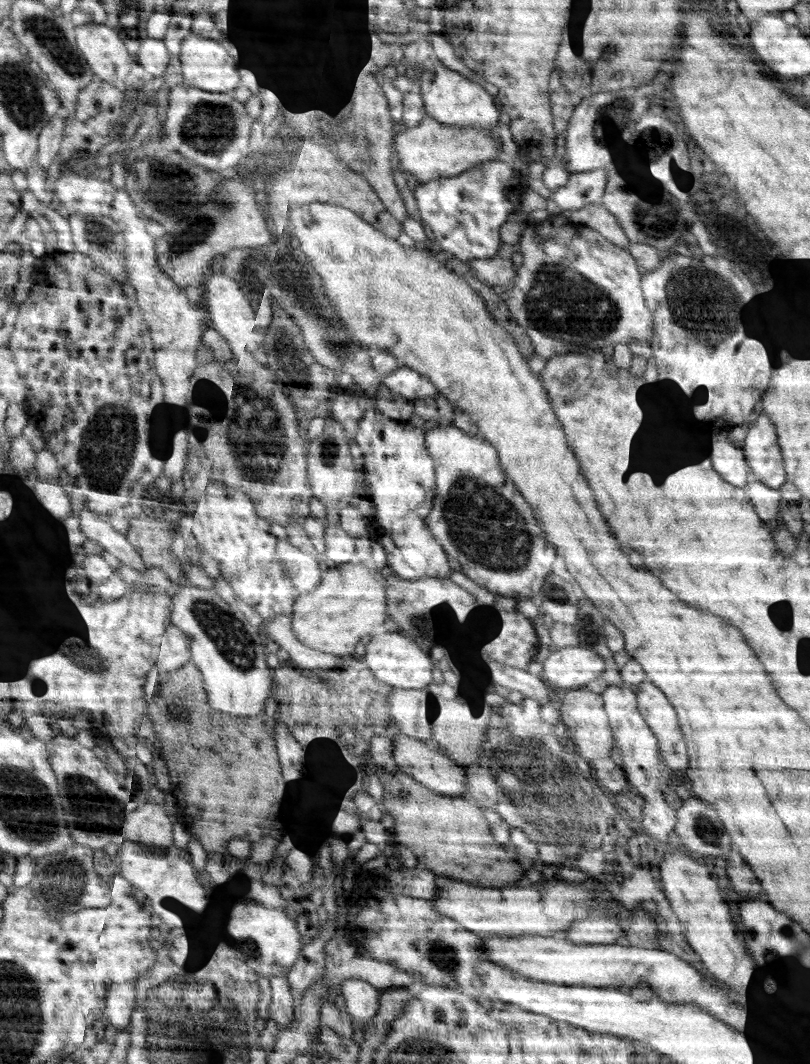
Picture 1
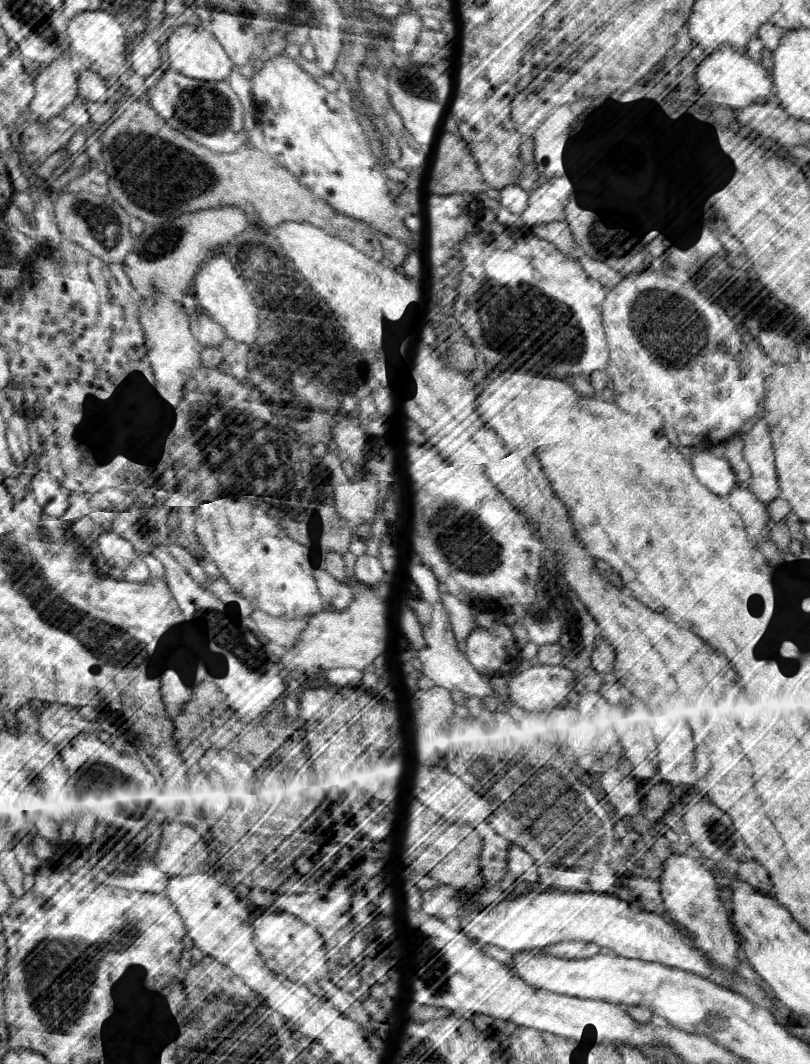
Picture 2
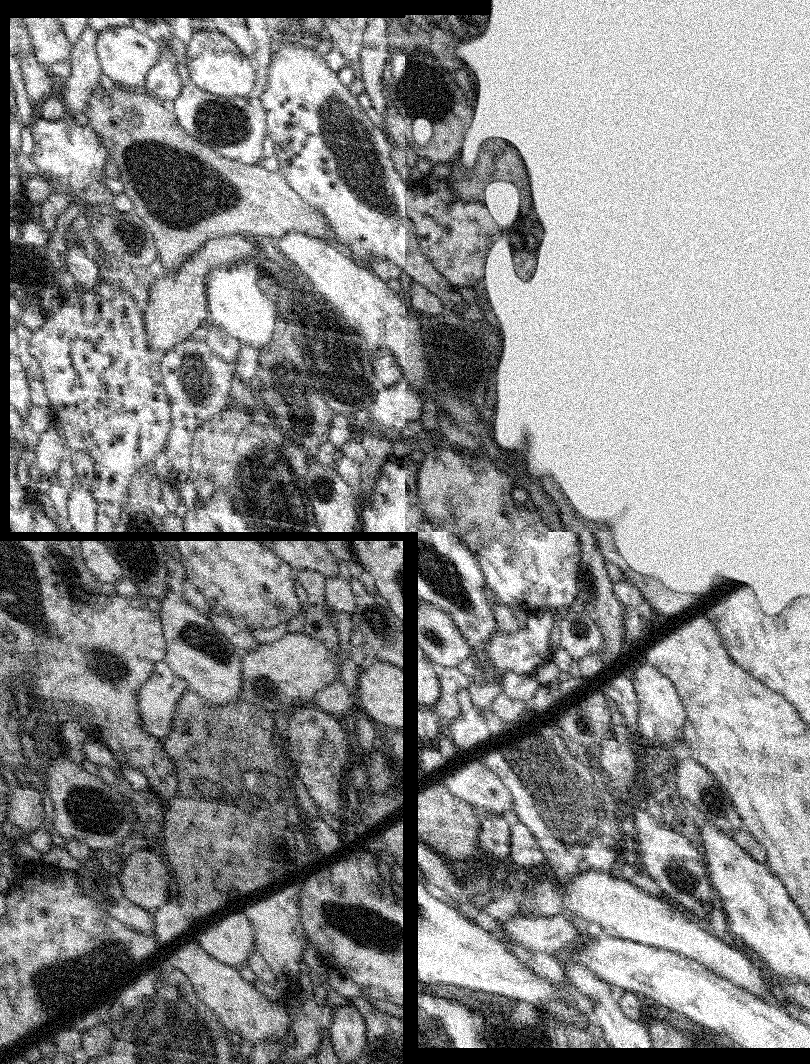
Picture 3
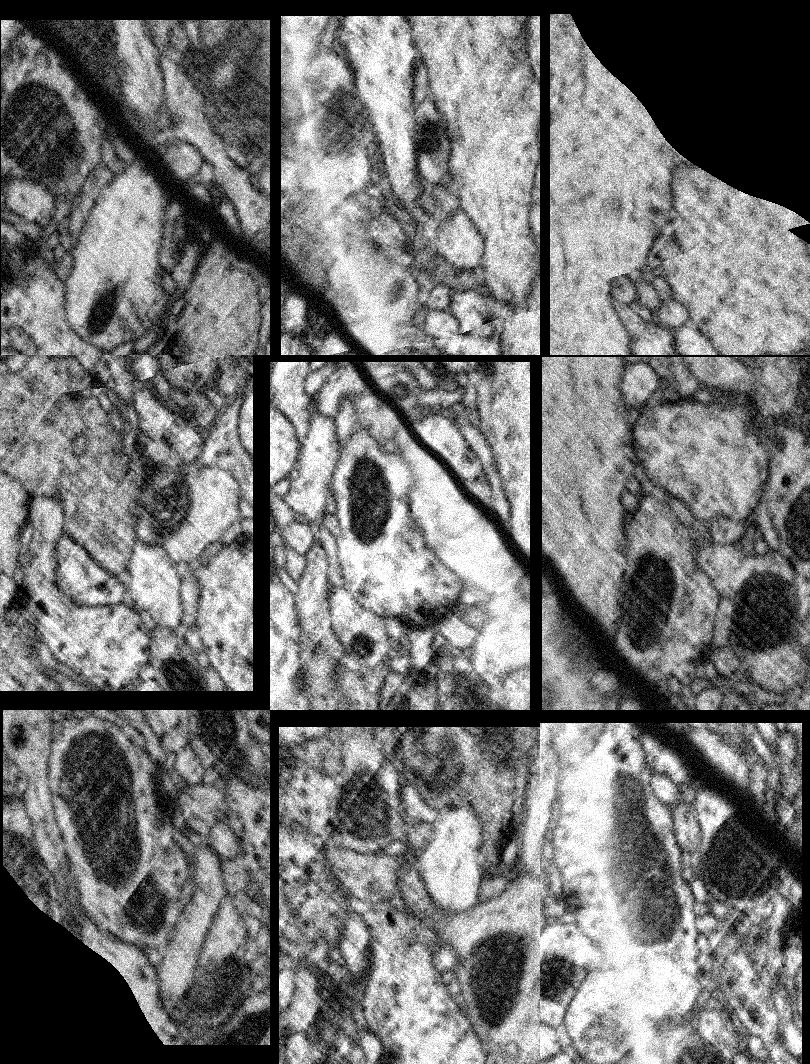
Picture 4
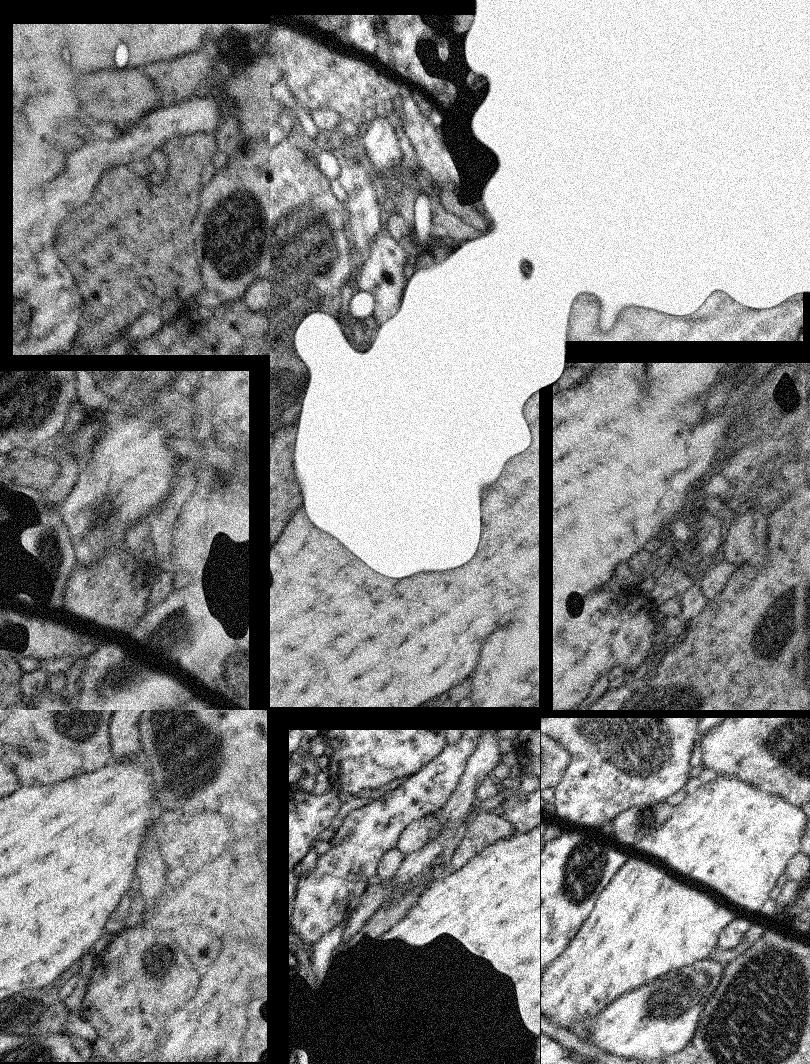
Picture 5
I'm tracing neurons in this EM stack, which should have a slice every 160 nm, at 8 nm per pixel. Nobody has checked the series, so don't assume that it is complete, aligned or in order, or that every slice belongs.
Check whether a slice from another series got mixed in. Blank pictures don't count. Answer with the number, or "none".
5

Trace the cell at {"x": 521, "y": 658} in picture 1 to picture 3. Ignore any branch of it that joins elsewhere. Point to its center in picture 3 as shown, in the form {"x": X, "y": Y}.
{"x": 520, "y": 653}

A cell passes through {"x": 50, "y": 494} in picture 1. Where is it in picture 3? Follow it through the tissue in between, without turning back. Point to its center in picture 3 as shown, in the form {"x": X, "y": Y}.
{"x": 82, "y": 510}

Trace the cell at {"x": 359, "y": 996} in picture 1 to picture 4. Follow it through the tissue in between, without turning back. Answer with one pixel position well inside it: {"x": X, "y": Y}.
{"x": 33, "y": 201}

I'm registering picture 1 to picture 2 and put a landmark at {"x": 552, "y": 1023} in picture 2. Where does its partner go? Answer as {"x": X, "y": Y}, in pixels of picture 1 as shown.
{"x": 553, "y": 1011}

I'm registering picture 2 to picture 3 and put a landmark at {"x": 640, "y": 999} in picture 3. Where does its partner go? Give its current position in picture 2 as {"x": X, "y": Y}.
{"x": 641, "y": 1019}

